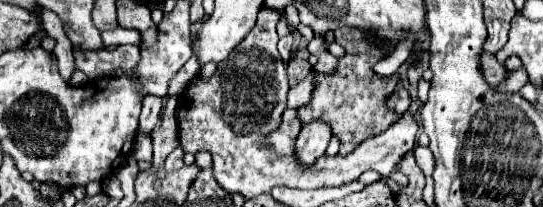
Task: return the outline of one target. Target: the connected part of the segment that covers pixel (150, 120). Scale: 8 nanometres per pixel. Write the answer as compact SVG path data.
M146 96L142 104L142 114L140 114L140 124L138 124L138 134L150 134L154 126L158 124L158 116L162 110L162 100L156 96Z

